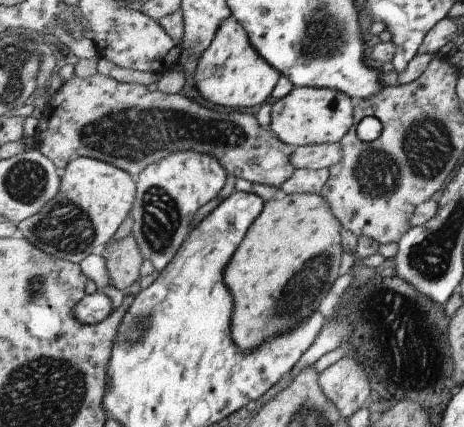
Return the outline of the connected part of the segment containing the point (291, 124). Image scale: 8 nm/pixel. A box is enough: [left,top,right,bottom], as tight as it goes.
[269,86,354,147]

